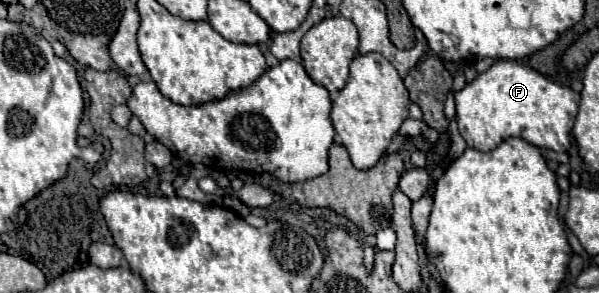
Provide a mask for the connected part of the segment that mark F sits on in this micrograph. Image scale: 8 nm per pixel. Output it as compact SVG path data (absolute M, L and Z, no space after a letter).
M500 59L486 73L456 93L458 131L468 147L492 151L508 137L522 137L540 149L556 153L572 147L572 125L578 113L580 93L546 79L530 65Z

